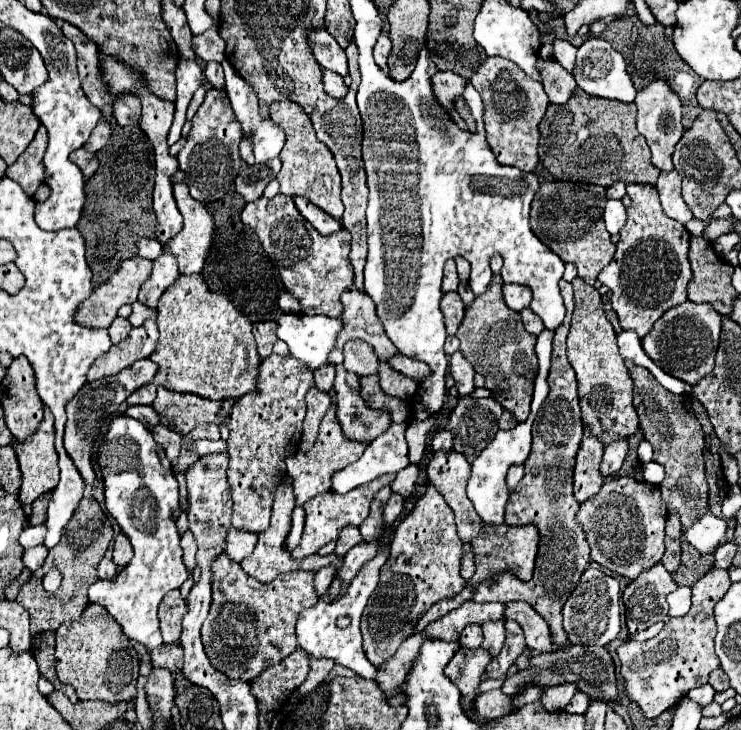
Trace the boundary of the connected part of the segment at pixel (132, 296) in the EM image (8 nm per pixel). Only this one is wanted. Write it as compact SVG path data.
M140 256L126 260L126 264L120 264L118 272L112 278L108 278L102 286L98 286L84 304L80 304L76 312L76 322L88 328L108 328L116 318L116 312L120 306L132 304L138 300L138 292L142 284L150 278L150 268L152 268L152 260L144 260Z

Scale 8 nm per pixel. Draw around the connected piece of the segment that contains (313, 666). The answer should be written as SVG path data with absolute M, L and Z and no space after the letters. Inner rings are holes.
M310 658L310 674L304 680L304 684L298 688L300 696L312 692L320 682L324 682L324 678L332 672L334 666L336 666L334 660L314 660L314 658Z

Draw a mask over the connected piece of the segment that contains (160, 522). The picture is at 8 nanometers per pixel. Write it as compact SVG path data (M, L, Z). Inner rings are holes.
M120 416L112 422L104 444L100 446L98 460L104 478L106 508L126 532L116 536L112 550L112 560L120 568L124 567L114 580L99 579L92 584L88 589L89 602L104 606L130 640L154 650L162 646L158 604L166 592L180 588L188 578L188 570L182 562L180 532L174 518L174 510L178 508L178 480L174 478L164 448L140 420L130 416Z

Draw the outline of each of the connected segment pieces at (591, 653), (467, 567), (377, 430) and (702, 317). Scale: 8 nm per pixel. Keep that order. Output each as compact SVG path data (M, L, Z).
M568 646L564 650L554 650L552 654L538 654L534 656L534 684L554 686L572 682L578 690L586 692L590 702L616 702L618 688L616 688L616 670L610 652L604 646Z
M469 543L463 546L464 555L460 563L460 574L464 580L469 581L475 573L474 554Z
M342 364L336 366L336 418L342 432L356 442L372 442L376 436L384 434L390 424L390 412L372 410L360 396L360 378L350 374Z
M684 302L680 306L670 308L652 328L652 332L642 340L644 352L652 358L664 372L688 382L696 384L700 378L712 372L714 356L722 330L722 316L710 304Z

